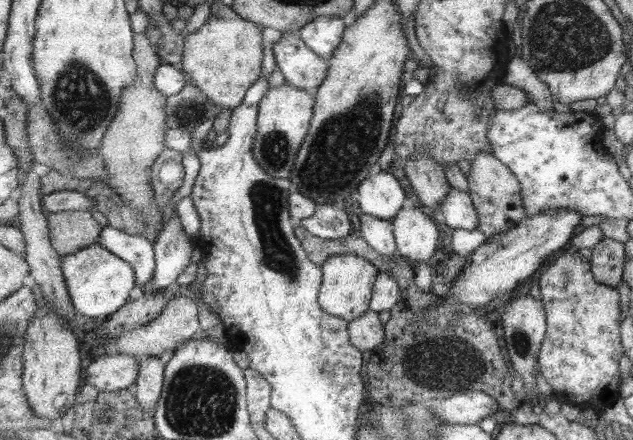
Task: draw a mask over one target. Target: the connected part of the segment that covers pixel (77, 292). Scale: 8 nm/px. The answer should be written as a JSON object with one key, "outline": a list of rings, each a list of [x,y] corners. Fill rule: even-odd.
{"outline":[[[100,243],[63,256],[63,272],[75,310],[81,320],[97,317],[107,319],[137,294],[135,266]]]}

